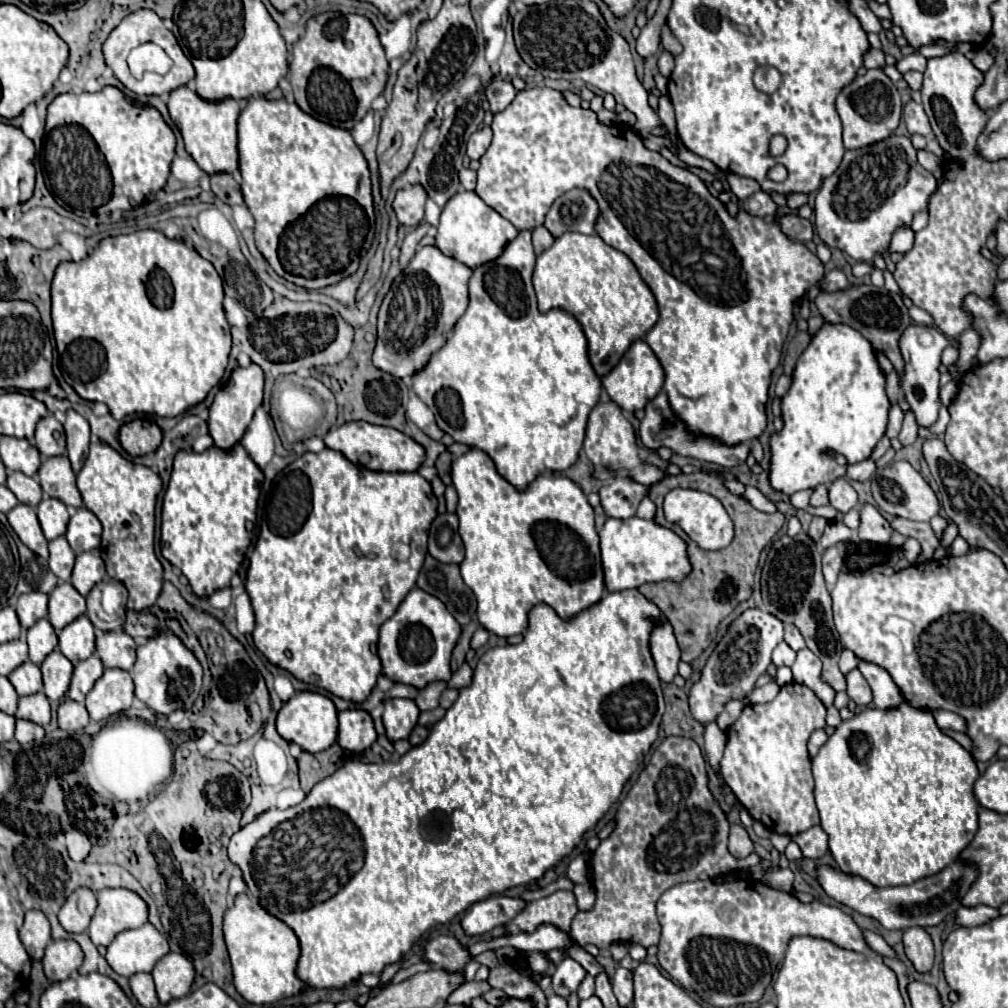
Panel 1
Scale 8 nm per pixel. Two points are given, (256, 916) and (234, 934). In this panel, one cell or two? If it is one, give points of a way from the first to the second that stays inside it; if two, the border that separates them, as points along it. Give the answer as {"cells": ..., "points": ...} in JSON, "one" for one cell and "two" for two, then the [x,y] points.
{"cells":"one","points":[[246,928]]}

